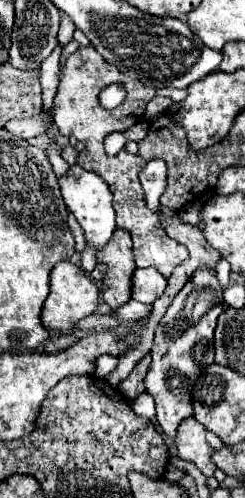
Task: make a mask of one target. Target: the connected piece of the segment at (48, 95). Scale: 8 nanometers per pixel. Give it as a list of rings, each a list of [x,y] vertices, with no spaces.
[[[57,44],[57,48],[49,54],[47,60],[43,60],[41,64],[41,88],[43,88],[43,108],[41,114],[45,116],[45,112],[51,110],[53,104],[53,96],[57,92],[57,84],[59,84],[59,62],[61,62],[61,46]]]

